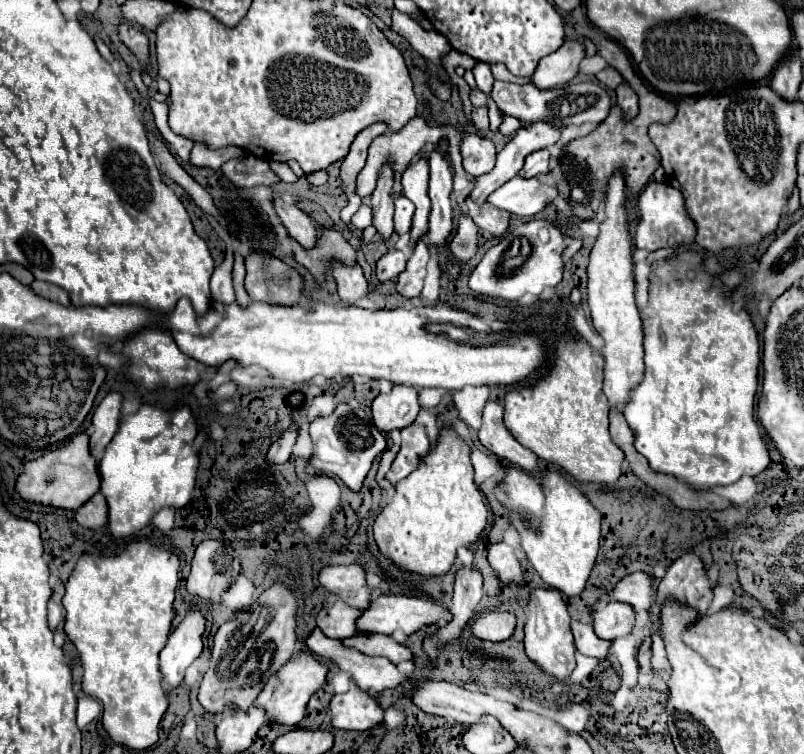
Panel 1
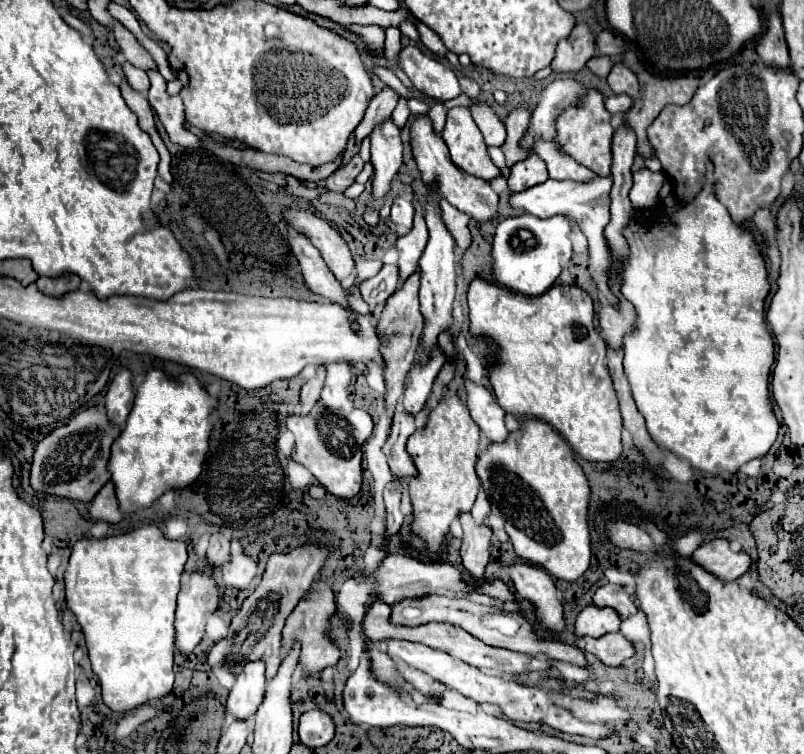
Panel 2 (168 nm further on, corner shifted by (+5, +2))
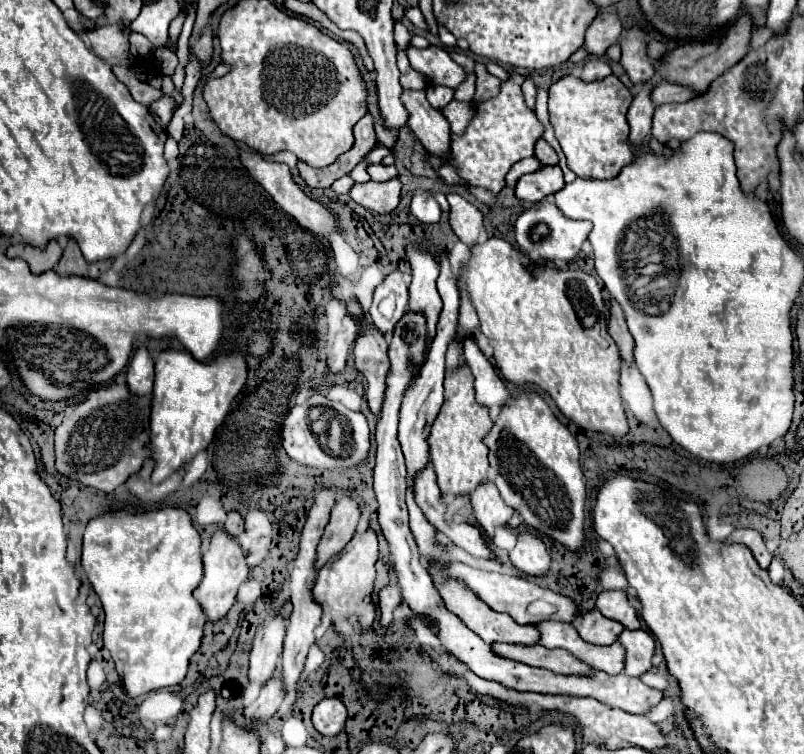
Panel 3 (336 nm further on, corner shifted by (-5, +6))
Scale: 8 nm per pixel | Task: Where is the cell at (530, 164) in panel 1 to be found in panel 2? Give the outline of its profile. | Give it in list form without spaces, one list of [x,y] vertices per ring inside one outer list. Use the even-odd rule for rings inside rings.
[[[531,152],[525,160],[517,162],[511,168],[509,188],[511,188],[511,192],[521,192],[521,190],[541,184],[545,180],[547,180],[547,166],[535,152]]]

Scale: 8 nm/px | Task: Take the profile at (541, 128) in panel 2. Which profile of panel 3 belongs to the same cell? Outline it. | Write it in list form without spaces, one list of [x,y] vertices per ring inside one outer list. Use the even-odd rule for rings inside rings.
[[[591,58],[591,60],[583,66],[581,78],[583,78],[585,82],[595,82],[595,80],[599,80],[599,78],[609,76],[611,72],[613,72],[613,70],[611,70],[609,62],[605,62],[605,60],[601,60],[601,58]]]

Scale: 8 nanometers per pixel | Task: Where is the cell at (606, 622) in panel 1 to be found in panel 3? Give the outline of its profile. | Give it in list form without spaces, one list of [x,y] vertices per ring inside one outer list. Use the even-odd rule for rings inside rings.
[[[591,610],[591,612],[587,612],[583,616],[581,624],[577,626],[577,632],[589,644],[611,646],[621,636],[623,626],[619,622],[615,622],[615,620],[605,618],[599,610]]]

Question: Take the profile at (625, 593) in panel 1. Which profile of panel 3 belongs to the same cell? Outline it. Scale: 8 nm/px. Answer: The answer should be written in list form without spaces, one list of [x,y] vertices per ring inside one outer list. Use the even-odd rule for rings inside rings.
[[[609,590],[609,592],[601,592],[597,596],[595,602],[597,610],[611,620],[621,622],[625,628],[629,630],[637,630],[641,628],[641,620],[637,616],[637,610],[631,604],[631,598],[625,590]]]

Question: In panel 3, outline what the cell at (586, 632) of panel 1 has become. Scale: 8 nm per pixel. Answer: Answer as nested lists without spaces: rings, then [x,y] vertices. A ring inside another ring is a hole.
[[[623,630],[619,642],[627,648],[625,658],[625,674],[627,676],[643,676],[653,668],[655,640],[645,630]]]

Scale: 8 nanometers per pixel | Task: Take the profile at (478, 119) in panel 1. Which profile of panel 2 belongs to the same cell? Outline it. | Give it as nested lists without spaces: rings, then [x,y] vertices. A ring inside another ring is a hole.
[[[459,76],[459,82],[461,82],[463,92],[465,92],[471,100],[477,100],[477,98],[481,96],[481,90],[479,90],[479,86],[477,86],[477,82],[475,82],[473,78],[469,78],[469,76]]]

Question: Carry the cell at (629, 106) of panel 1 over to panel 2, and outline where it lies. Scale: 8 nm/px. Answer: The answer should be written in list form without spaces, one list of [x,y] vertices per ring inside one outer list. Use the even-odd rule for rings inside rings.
[[[617,62],[611,70],[611,74],[607,76],[607,82],[611,86],[611,90],[615,94],[627,94],[629,98],[637,98],[639,96],[639,82],[637,76],[621,62]]]

